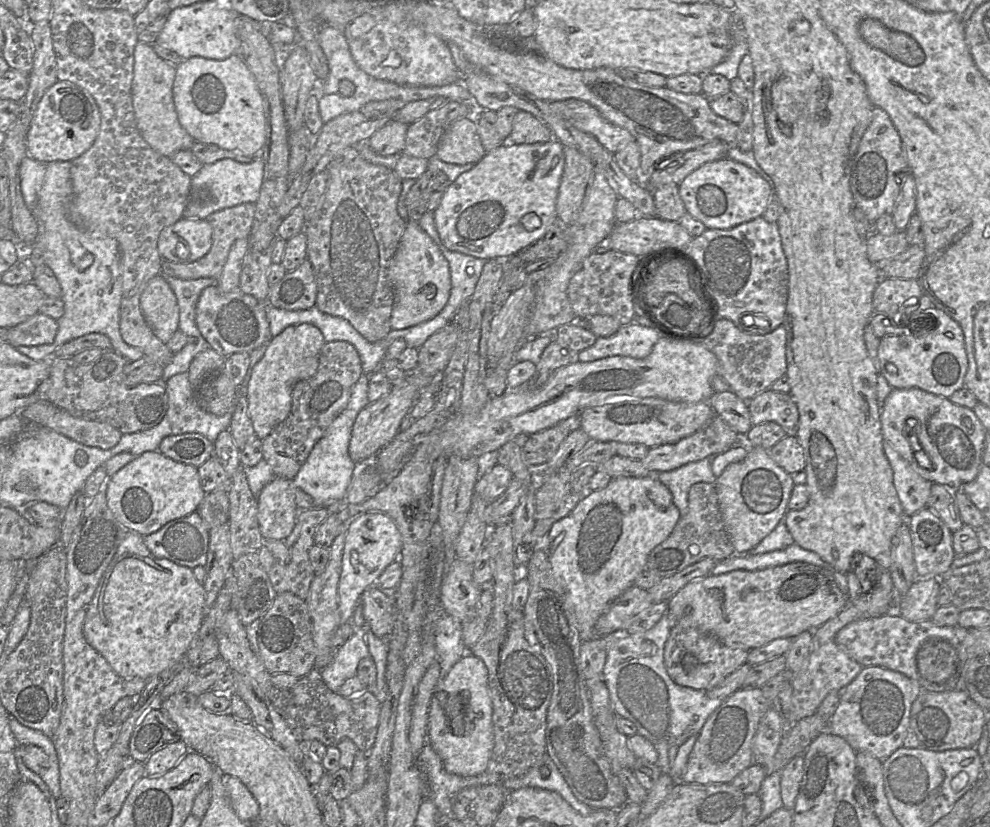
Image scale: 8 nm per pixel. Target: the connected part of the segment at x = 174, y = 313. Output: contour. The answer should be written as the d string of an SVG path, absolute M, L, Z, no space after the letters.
M163 274L148 282L140 297L140 308L155 336L166 344L178 330L179 307Z

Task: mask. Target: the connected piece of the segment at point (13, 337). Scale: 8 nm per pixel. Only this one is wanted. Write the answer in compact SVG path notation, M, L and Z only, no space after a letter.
M36 313L24 322L9 328L8 343L14 347L34 346L51 343L58 331L55 319L42 313Z

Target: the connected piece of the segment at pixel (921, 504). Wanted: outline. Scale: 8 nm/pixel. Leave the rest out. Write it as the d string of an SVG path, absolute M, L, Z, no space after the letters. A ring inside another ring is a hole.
M883 440L883 451L892 469L893 484L903 512L911 517L927 507L933 483L919 475L886 440Z

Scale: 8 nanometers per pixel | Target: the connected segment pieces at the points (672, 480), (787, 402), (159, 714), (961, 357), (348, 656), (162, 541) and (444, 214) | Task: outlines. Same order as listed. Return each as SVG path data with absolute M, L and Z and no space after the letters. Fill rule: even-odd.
M709 456L696 462L687 463L675 470L657 474L657 479L671 492L673 503L679 510L680 516L687 511L688 493L692 485L699 482L715 485L717 478L711 468L714 457L716 456Z
M767 389L751 400L744 401L747 402L753 426L765 422L775 422L786 431L786 435L796 435L799 412L789 393Z
M153 707L134 729L129 745L129 761L144 763L152 754L179 739L176 725L159 707Z
M939 308L917 310L902 327L909 332L906 334L892 334L880 339L878 359L880 361L880 375L882 375L892 389L918 388L925 392L949 398L954 392L964 387L964 377L968 369L968 360L964 344L964 335L960 325ZM912 322L917 323L917 331L908 328Z
M368 625L357 628L356 632L335 653L332 661L320 670L327 687L334 693L350 678L357 675L360 661L370 656L366 634L371 631Z
M195 511L169 521L143 540L154 556L193 569L207 562L210 528Z
M552 138L533 144L503 143L487 151L474 166L461 173L446 189L434 210L441 243L452 251L485 260L507 260L534 244L557 222L556 201L564 170L564 146Z

